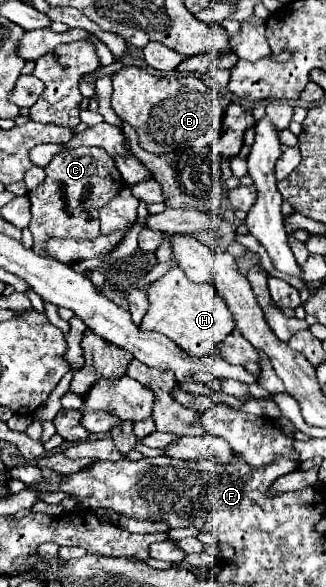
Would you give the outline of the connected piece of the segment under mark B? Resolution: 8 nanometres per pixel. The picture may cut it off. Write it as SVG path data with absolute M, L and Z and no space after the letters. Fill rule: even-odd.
M125 66L113 74L111 108L129 122L137 134L139 144L147 152L163 154L183 148L211 146L219 138L225 106L221 98L195 74L187 76L155 76L139 66Z

